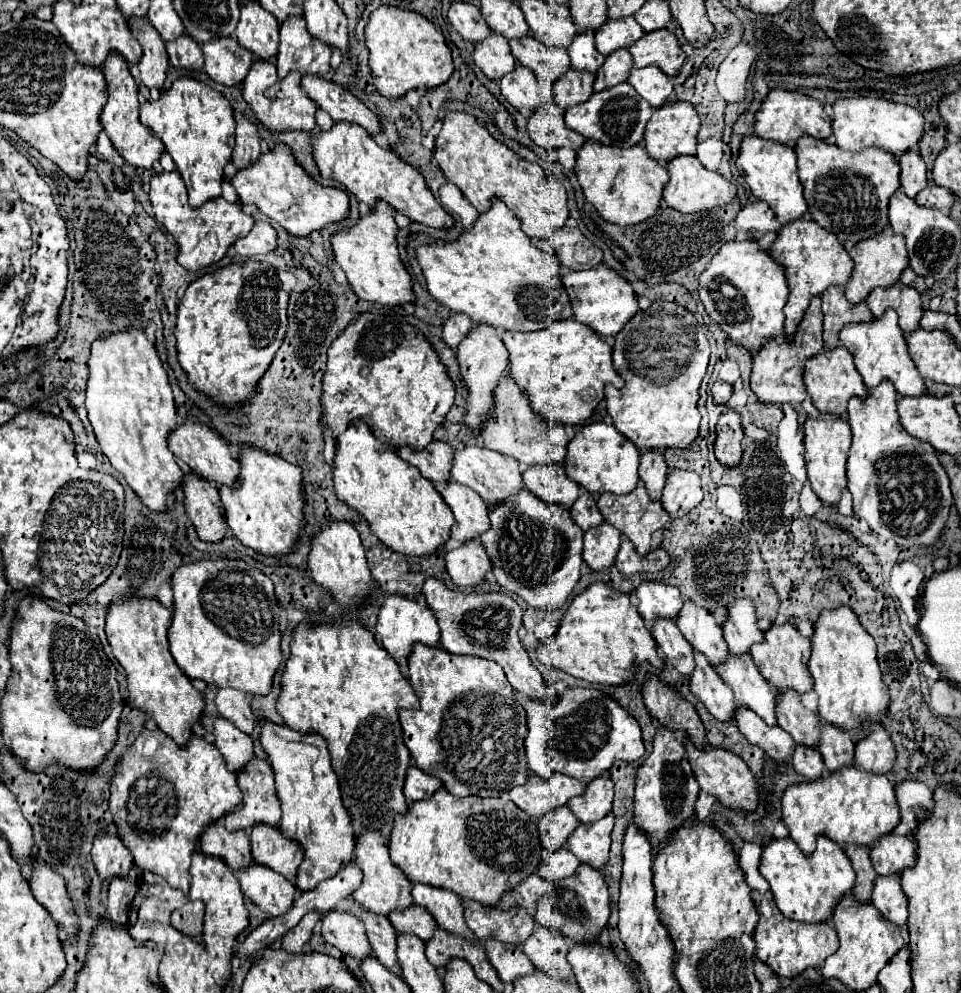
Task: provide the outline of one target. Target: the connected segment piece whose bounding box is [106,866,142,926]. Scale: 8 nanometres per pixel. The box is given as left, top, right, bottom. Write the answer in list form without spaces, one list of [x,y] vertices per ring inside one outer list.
[[[136,866],[130,868],[130,874],[126,878],[114,878],[108,886],[108,908],[106,908],[106,918],[110,918],[110,922],[124,926],[126,924],[126,916],[128,916],[128,908],[130,902],[140,886],[142,874]]]

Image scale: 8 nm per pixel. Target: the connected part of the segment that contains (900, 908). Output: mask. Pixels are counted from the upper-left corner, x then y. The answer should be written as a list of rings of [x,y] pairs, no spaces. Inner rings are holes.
[[[878,876],[876,884],[874,884],[874,892],[872,892],[872,904],[880,910],[880,914],[886,920],[892,920],[896,926],[904,926],[908,920],[908,902],[906,896],[900,888],[900,878],[898,876]]]

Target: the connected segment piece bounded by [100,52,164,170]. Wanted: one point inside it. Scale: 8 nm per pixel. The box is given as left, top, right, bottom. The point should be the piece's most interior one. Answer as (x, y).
(140, 148)

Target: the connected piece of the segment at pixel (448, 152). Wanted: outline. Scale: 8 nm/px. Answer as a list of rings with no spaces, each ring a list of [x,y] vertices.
[[[450,112],[442,122],[442,132],[436,138],[434,160],[446,180],[460,188],[478,212],[486,212],[492,200],[500,200],[522,220],[522,230],[530,238],[544,240],[560,230],[568,218],[566,190],[562,182],[546,178],[538,164],[530,164],[514,154],[508,146],[494,140],[488,130],[474,118],[462,112]]]

